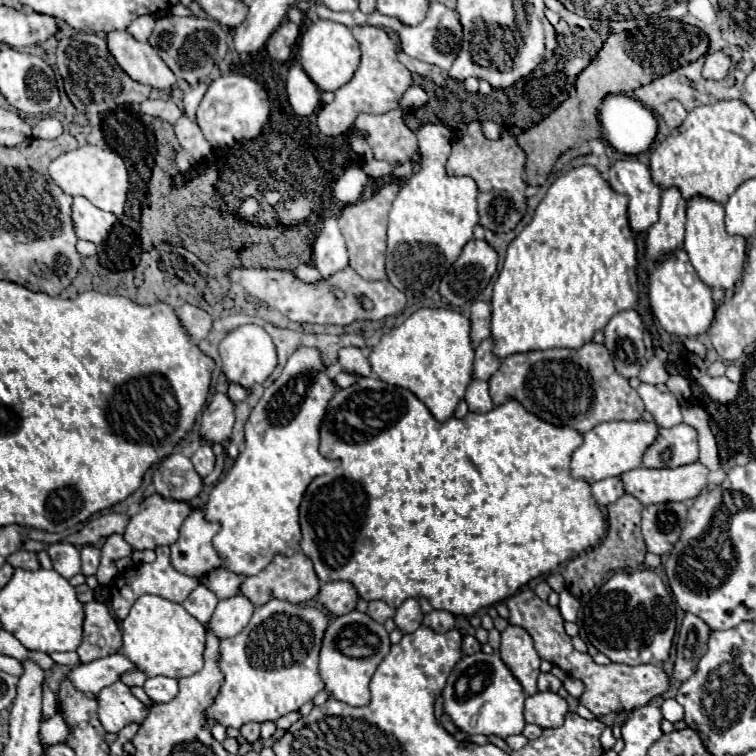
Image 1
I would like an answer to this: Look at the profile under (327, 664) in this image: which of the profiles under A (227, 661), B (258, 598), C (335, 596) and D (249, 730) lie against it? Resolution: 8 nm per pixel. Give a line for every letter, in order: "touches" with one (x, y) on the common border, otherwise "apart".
A: touches (319, 654)
B: apart
C: touches (344, 613)
D: apart

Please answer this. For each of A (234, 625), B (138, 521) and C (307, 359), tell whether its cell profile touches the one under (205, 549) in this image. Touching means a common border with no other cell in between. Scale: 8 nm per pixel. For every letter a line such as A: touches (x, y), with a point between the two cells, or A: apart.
A: apart
B: touches (179, 529)
C: touches (214, 535)

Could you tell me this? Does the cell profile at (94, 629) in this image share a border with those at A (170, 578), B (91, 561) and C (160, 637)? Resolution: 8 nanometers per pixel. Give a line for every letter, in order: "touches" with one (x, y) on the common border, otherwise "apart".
A: touches (113, 613)
B: apart
C: touches (121, 635)

